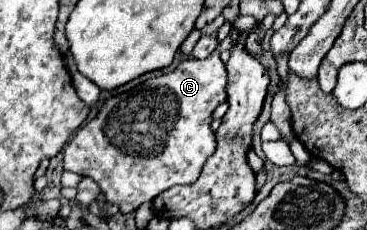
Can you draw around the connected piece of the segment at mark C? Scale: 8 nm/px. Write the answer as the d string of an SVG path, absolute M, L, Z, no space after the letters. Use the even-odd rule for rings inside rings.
M240 16L232 24L231 32L221 41L221 48L215 50L205 60L183 60L173 72L155 76L139 84L137 88L117 94L109 98L95 120L91 120L85 128L77 130L77 134L63 148L63 168L75 172L79 176L89 176L97 182L107 202L117 204L121 214L135 212L143 202L151 202L155 196L165 192L177 184L193 184L207 158L215 152L215 134L211 130L211 114L213 110L227 100L227 70L220 59L221 52L232 48L232 30L254 28L256 21L251 16ZM137 122L147 122L149 130L137 130Z

